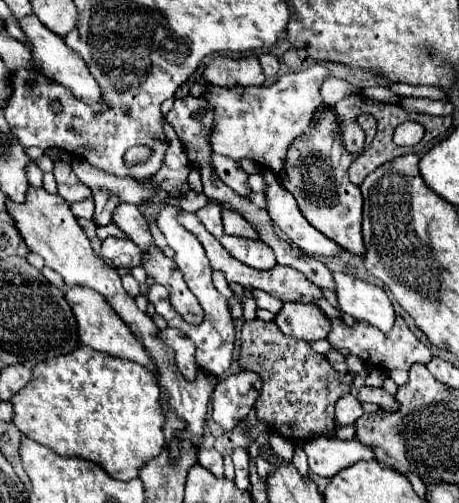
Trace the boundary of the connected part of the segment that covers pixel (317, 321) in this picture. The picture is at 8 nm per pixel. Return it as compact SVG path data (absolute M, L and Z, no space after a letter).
M285 303L275 317L275 323L285 335L309 343L325 339L329 333L329 317L317 305L309 303Z

